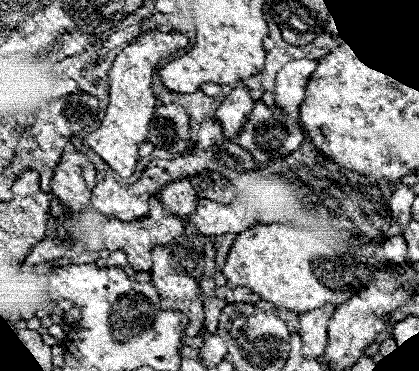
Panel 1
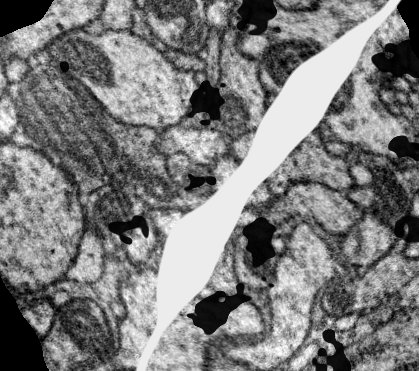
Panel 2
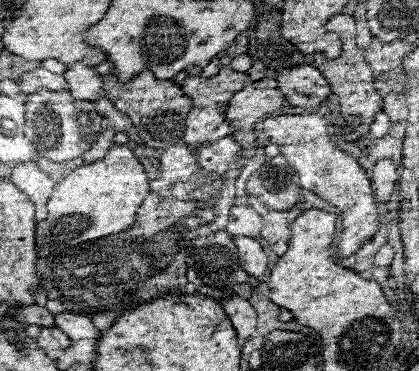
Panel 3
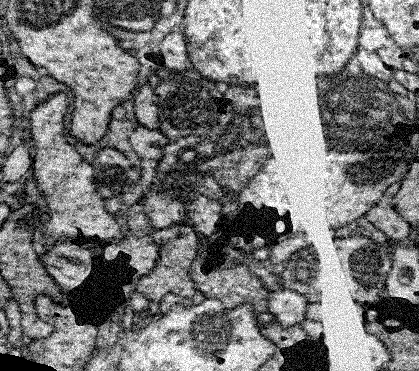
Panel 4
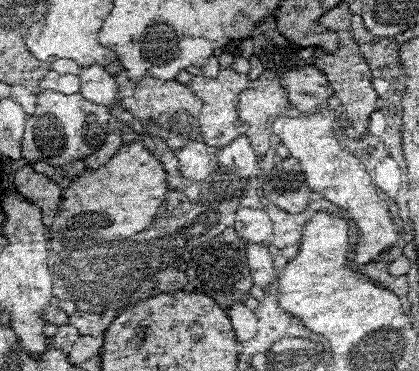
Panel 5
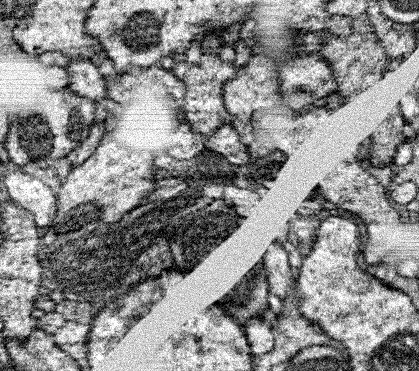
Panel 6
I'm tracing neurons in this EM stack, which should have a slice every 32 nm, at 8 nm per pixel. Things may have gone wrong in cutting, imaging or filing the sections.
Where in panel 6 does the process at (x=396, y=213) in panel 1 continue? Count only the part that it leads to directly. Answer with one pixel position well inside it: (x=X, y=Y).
(x=80, y=312)

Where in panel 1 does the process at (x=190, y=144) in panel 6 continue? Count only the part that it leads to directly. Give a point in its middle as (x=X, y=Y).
(x=211, y=218)

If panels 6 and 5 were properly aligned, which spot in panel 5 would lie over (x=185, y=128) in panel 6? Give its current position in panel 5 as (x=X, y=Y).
(x=201, y=143)

